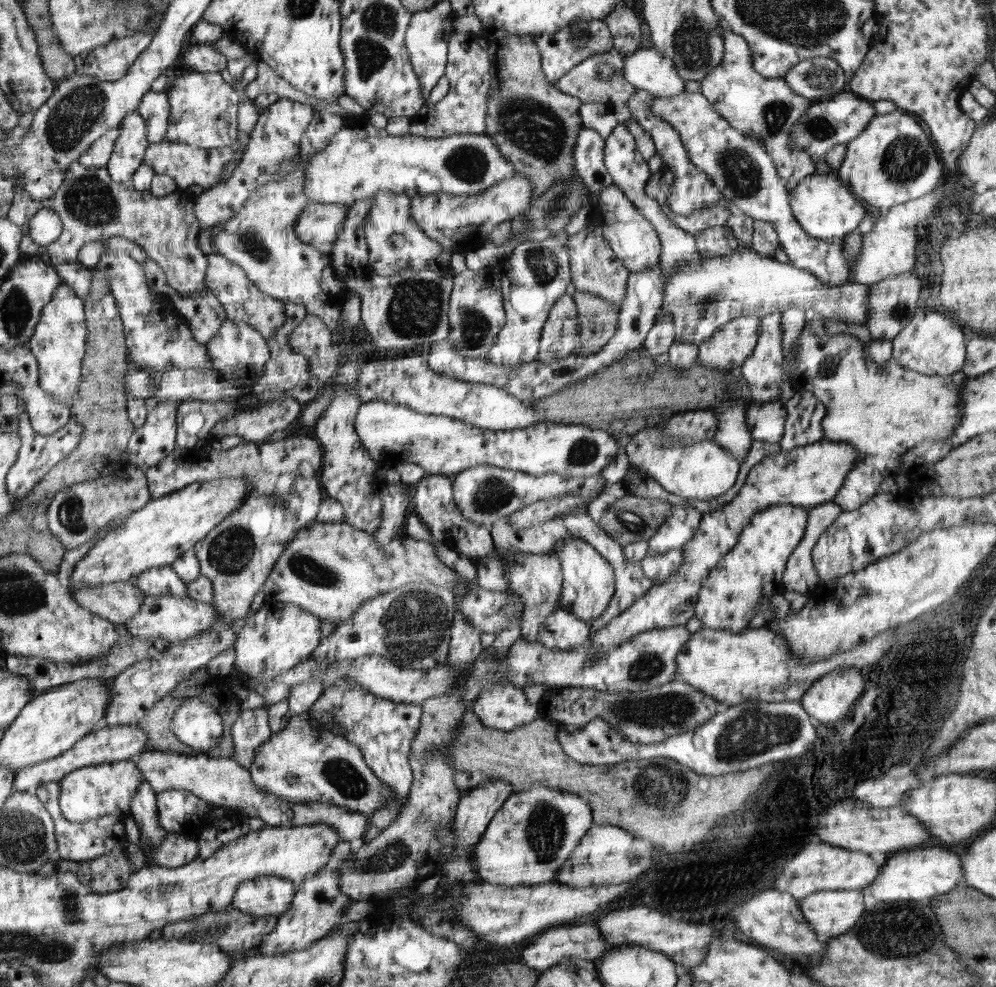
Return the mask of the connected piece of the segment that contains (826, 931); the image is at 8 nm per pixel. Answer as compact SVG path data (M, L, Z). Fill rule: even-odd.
M858 890L814 892L800 899L799 906L818 940L826 943L852 928L865 911Z

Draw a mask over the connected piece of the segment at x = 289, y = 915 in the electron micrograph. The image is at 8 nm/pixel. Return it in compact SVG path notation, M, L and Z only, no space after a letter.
M323 868L314 875L308 875L300 885L300 890L294 895L295 900L291 908L277 918L273 931L262 937L260 945L257 946L258 954L276 956L282 952L304 950L342 923L345 919L343 908L348 903L354 903L354 900L339 892L338 878L339 870L324 870Z

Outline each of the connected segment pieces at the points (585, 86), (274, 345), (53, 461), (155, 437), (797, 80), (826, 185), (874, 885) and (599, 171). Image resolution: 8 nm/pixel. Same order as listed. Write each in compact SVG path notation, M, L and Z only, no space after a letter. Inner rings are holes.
M614 49L606 53L588 56L588 59L580 64L580 68L572 68L572 70L568 71L568 74L560 77L554 86L560 89L560 92L568 93L570 96L580 97L583 104L606 102L610 102L611 104L625 104L632 98L632 94L636 92L636 87L632 86L632 84L626 80L624 72L622 72L622 67L624 67L622 57L622 54ZM602 62L610 64L610 68L612 68L610 79L602 79L602 77L600 77L600 67L598 67L598 64L602 64Z
M284 302L284 313L286 313L286 322L278 328L278 332L274 334L274 338L267 338L271 347L271 363L266 372L258 380L254 381L252 386L255 400L266 402L277 398L278 396L294 396L300 404L307 404L314 401L320 394L324 392L324 386L319 379L311 373L309 368L308 357L302 353L294 353L292 345L288 343L288 338L292 334L292 330L296 328L304 320L307 312L302 304L294 304L294 302Z
M20 409L19 433L21 434L22 446L14 466L8 471L7 485L12 494L21 501L26 499L26 495L51 471L52 467L58 466L64 458L71 455L72 452L76 452L76 448L79 447L84 438L84 426L72 417L64 428L60 428L50 436L41 436L32 428L27 412Z
M162 402L156 405L150 405L146 421L140 428L136 428L131 435L130 443L127 445L129 455L128 463L124 466L134 466L145 471L162 462L166 456L169 456L176 448L176 426L177 406L173 402Z
M826 57L800 61L783 79L796 94L808 99L824 98L823 96L830 98L848 87L840 64Z
M814 174L796 184L796 188L790 193L791 208L796 220L808 236L830 242L840 242L850 232L856 230L866 216L864 206L856 200L854 195L840 179Z
M914 848L913 850L896 851L883 856L883 864L877 872L875 881L867 885L868 892L879 902L894 900L932 900L932 896L944 895L952 888L964 886L961 870L961 858L951 850L934 848Z
M582 127L576 137L575 172L590 192L600 192L614 184L604 165L605 140L599 132Z

